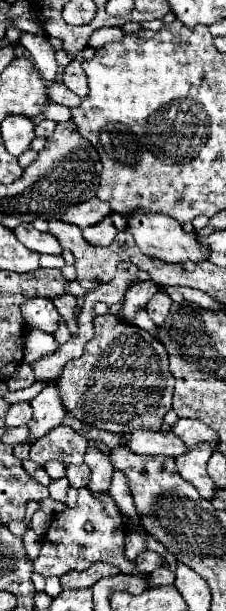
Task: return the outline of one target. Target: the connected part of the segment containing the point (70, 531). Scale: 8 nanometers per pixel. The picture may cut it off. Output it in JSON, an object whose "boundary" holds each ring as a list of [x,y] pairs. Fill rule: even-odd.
{"boundary":[[[82,487],[78,491],[78,503],[72,509],[64,509],[62,513],[52,517],[50,529],[46,531],[44,539],[42,539],[42,549],[40,555],[34,559],[34,571],[44,575],[44,577],[62,577],[64,573],[76,569],[82,571],[84,567],[90,567],[96,561],[104,561],[104,563],[112,563],[116,565],[122,573],[126,575],[136,575],[138,569],[136,565],[126,559],[124,555],[124,541],[126,541],[126,521],[118,509],[116,503],[100,503],[98,499],[92,497],[92,493]],[[86,523],[94,525],[94,531],[88,533],[84,529]]]}

